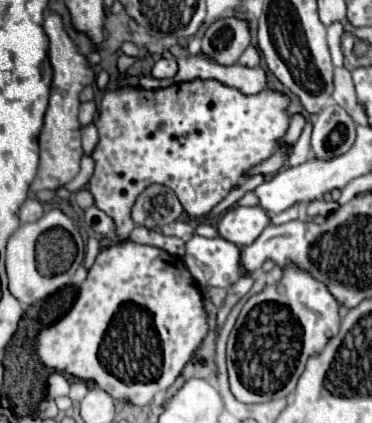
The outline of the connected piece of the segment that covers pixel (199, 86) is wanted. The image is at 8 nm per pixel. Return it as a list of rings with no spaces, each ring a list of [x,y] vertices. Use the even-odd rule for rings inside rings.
[[[191,80],[161,90],[143,90],[141,86],[107,88],[95,122],[99,144],[91,154],[95,172],[89,190],[95,206],[115,220],[117,236],[121,238],[129,238],[133,230],[131,206],[135,198],[151,184],[171,188],[191,218],[209,214],[239,184],[247,170],[267,160],[279,148],[279,140],[289,128],[289,104],[289,96],[279,90],[265,88],[259,94],[247,96],[231,86],[223,86],[219,80]]]

